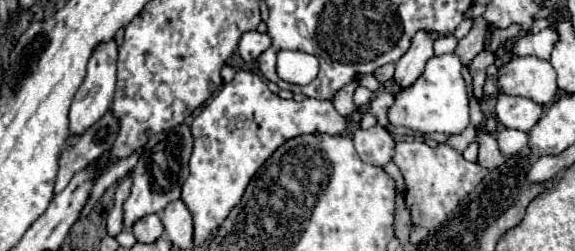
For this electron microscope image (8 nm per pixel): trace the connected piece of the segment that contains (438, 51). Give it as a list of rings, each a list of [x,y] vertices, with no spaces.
[[[449,35],[449,37],[437,37],[437,41],[435,41],[435,55],[437,57],[447,55],[447,53],[451,53],[455,49],[455,45],[457,45],[457,39],[453,35]]]

